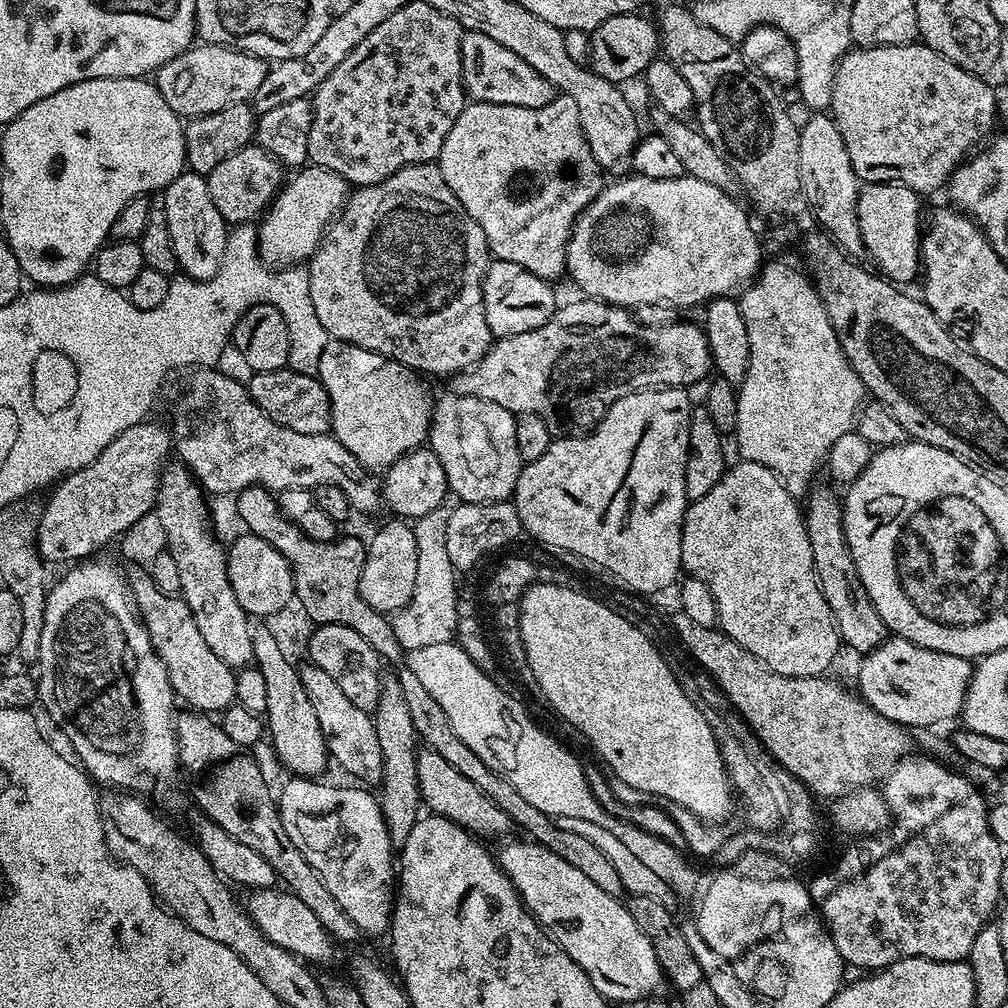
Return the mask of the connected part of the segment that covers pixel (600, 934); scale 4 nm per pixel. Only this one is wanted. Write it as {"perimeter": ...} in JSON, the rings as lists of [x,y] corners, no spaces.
{"perimeter":[[[531,838],[521,840],[522,842],[512,842],[504,844],[498,851],[498,863],[500,869],[508,875],[510,882],[515,886],[516,892],[520,895],[520,900],[528,907],[528,912],[540,923],[540,927],[551,936],[552,941],[558,945],[582,970],[586,970],[586,978],[594,982],[594,990],[602,994],[609,1002],[617,1000],[620,1004],[628,1004],[631,1000],[643,1002],[655,997],[660,987],[666,984],[666,977],[658,958],[654,954],[654,945],[646,934],[630,918],[630,910],[627,903],[619,896],[606,894],[606,890],[601,890],[595,882],[590,882],[582,870],[570,866],[566,858],[558,858],[546,846],[536,843]]]}

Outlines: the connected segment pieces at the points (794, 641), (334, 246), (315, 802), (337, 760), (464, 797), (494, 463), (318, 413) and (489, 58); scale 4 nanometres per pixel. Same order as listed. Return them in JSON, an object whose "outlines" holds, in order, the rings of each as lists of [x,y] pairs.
{"outlines":[[[[740,460],[736,465],[729,467],[722,474],[718,486],[710,490],[710,494],[702,494],[702,498],[691,501],[684,515],[684,525],[682,526],[682,558],[680,559],[683,571],[688,576],[698,578],[710,586],[710,594],[714,594],[716,603],[716,619],[720,631],[727,636],[735,636],[738,646],[750,650],[770,670],[774,670],[783,676],[824,676],[827,668],[836,660],[836,655],[842,649],[840,631],[836,628],[834,618],[830,614],[830,606],[826,598],[822,598],[820,583],[816,577],[816,563],[814,554],[810,554],[810,538],[804,525],[804,513],[797,497],[791,496],[786,490],[786,486],[766,466],[762,466],[753,460]]],[[[430,163],[411,164],[390,174],[382,182],[365,188],[356,188],[344,201],[344,206],[337,212],[335,220],[328,225],[324,236],[320,239],[320,245],[316,247],[316,253],[307,261],[306,267],[310,278],[310,299],[314,301],[318,322],[326,326],[331,339],[362,346],[362,350],[370,350],[374,354],[382,354],[394,362],[405,364],[417,374],[429,372],[432,376],[451,378],[457,372],[467,372],[477,364],[494,343],[490,326],[486,324],[486,310],[482,302],[482,282],[489,263],[488,239],[482,226],[478,226],[478,222],[474,222],[474,218],[466,214],[454,190],[446,186],[446,178],[442,178],[439,167],[435,163]]],[[[294,778],[278,792],[277,808],[283,829],[294,846],[302,851],[302,856],[318,871],[326,890],[329,890],[342,910],[353,919],[361,933],[385,933],[391,925],[392,905],[396,893],[394,845],[386,830],[385,819],[382,818],[379,799],[363,787],[352,787],[356,788],[338,788],[306,778]]],[[[304,662],[304,665],[299,665],[298,671],[302,690],[306,690],[310,706],[314,706],[314,718],[318,718],[318,726],[324,735],[329,757],[342,771],[349,772],[356,779],[353,781],[364,786],[379,785],[384,773],[384,763],[382,746],[378,746],[375,719],[366,710],[358,710],[358,706],[354,706],[354,702],[346,698],[346,694],[334,683],[334,678],[326,674],[326,670],[311,662]]],[[[421,747],[417,751],[416,777],[423,807],[429,813],[445,816],[477,838],[504,836],[508,831],[513,831],[514,825],[510,817],[491,798],[482,794],[482,790],[478,790],[470,778],[458,774],[458,770],[454,770],[454,766],[450,766],[450,762],[446,762],[446,758],[442,758],[442,754],[433,748]]],[[[447,395],[435,401],[426,444],[438,462],[442,462],[442,470],[446,470],[451,495],[456,495],[455,499],[465,504],[493,504],[508,500],[516,491],[522,467],[518,437],[514,435],[516,416],[498,406],[498,402]]],[[[286,367],[270,370],[269,372],[252,372],[249,377],[249,380],[246,380],[249,398],[274,422],[278,422],[284,428],[289,428],[290,430],[298,430],[298,434],[323,436],[331,429],[332,411],[330,410],[330,402],[322,382],[316,376],[296,373],[294,370]]],[[[465,31],[462,38],[462,78],[465,93],[481,104],[541,108],[558,95],[552,83],[542,78],[542,74],[538,74],[530,62],[518,58],[514,50],[506,50],[502,42],[494,42],[494,38],[486,38],[486,34],[477,32]]]]}

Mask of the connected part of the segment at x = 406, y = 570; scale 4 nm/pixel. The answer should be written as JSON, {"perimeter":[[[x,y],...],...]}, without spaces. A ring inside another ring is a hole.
{"perimeter":[[[392,518],[369,539],[364,553],[364,565],[360,571],[360,593],[374,610],[385,614],[395,614],[405,608],[414,594],[414,582],[418,578],[420,561],[420,540],[411,523],[400,518]]]}

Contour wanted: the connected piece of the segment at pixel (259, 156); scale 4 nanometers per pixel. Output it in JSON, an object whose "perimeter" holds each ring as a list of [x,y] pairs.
{"perimeter":[[[259,146],[243,148],[230,154],[230,158],[218,162],[218,166],[214,166],[206,179],[210,198],[214,200],[220,217],[232,226],[255,221],[267,209],[281,187],[280,172],[282,173],[282,165]]]}

